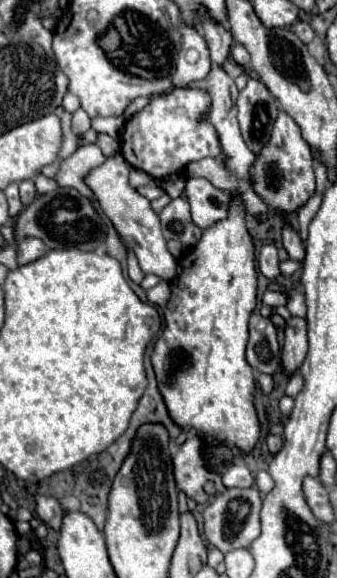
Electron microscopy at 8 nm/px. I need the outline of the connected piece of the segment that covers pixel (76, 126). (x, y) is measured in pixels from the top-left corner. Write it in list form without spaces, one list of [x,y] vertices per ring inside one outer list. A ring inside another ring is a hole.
[[[78,109],[78,111],[74,113],[74,119],[72,119],[72,131],[74,131],[76,135],[82,135],[82,133],[86,133],[88,129],[90,129],[90,117],[86,115],[86,111]]]

